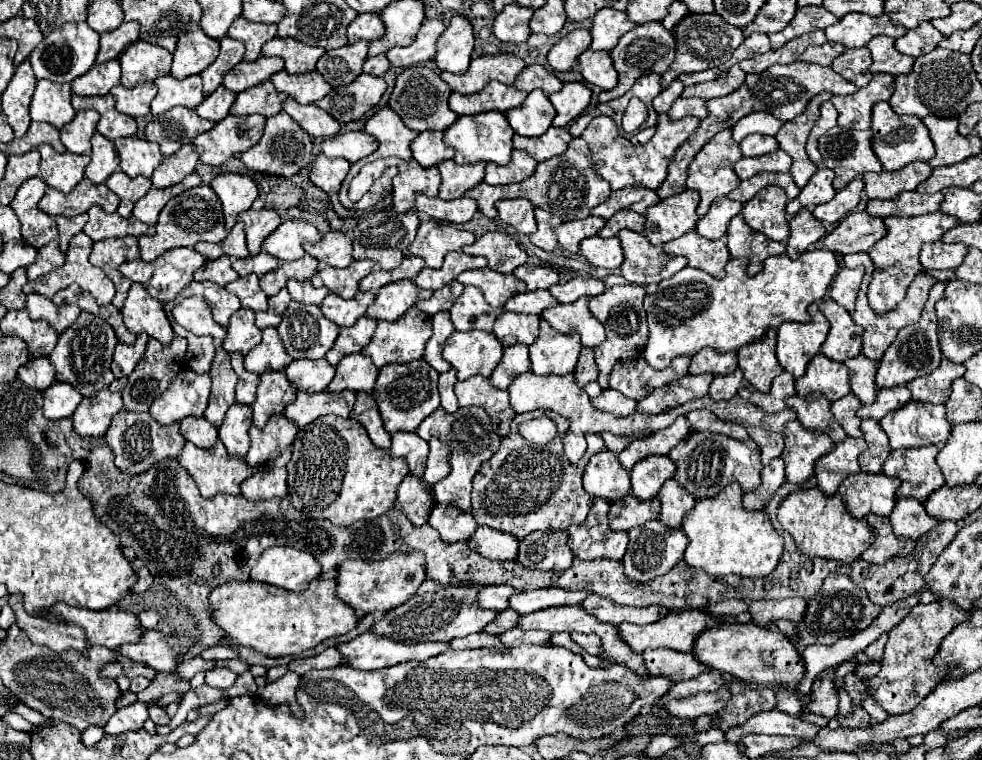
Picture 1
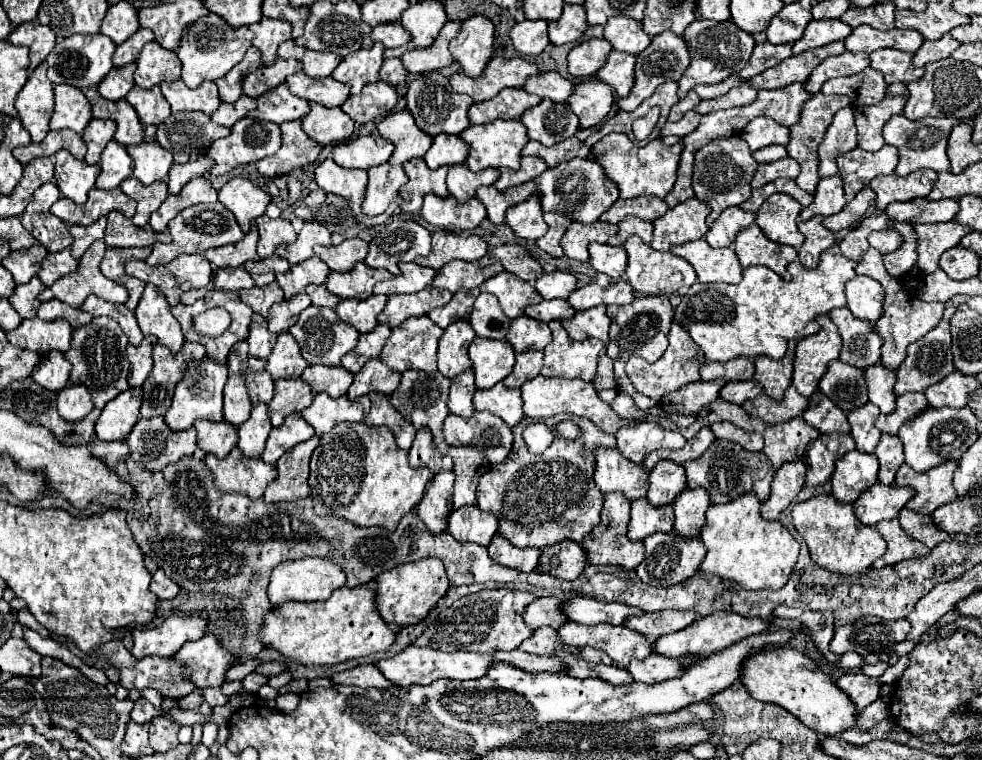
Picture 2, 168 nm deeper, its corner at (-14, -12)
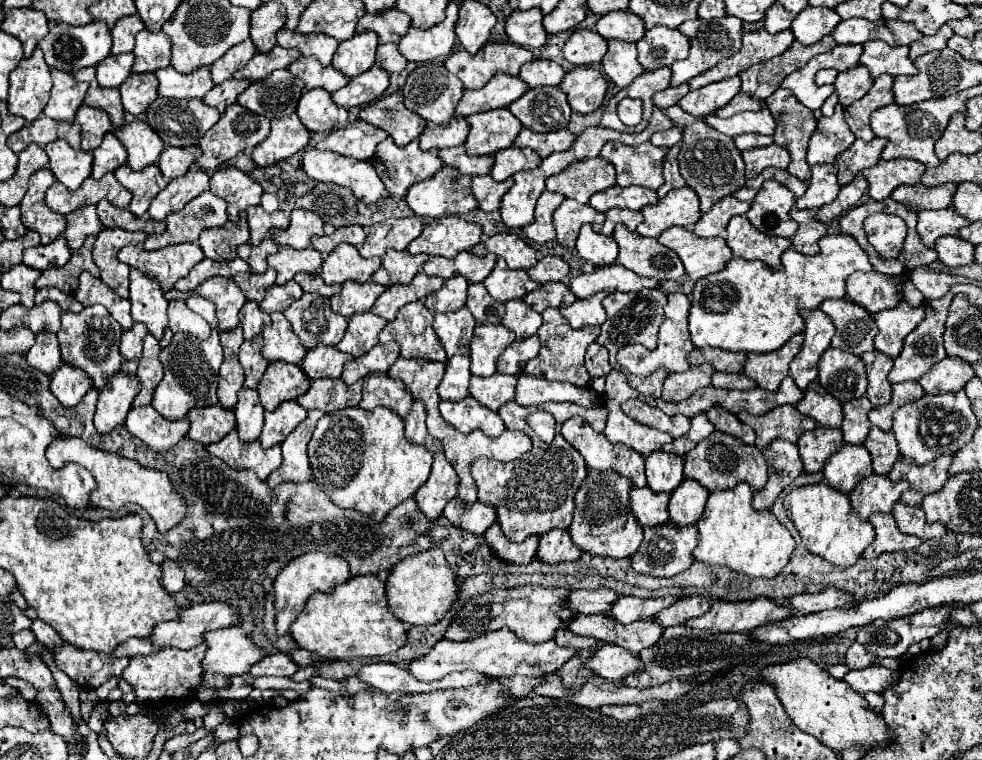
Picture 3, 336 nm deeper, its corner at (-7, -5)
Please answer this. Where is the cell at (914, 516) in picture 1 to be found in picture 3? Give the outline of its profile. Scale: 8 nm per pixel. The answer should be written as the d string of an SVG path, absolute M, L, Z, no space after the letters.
M901 501L895 503L893 517L897 521L897 527L905 535L915 535L919 539L933 539L933 537L943 537L947 533L943 523L927 523L921 507L911 507Z

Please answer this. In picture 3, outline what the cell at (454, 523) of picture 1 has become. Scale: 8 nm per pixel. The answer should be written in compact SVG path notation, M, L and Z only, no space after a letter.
M451 499L445 505L443 515L455 523L457 527L463 527L465 531L471 531L473 535L483 535L487 531L487 527L491 527L497 519L495 509L491 505L485 503L473 503L473 505L465 505L459 499Z

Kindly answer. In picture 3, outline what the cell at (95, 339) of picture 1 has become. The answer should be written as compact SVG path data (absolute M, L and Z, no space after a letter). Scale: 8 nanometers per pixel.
M103 305L85 307L77 315L65 311L61 315L61 329L59 329L57 337L59 337L63 361L73 367L83 369L87 373L87 377L93 381L95 389L105 387L109 377L113 377L121 369L121 361L123 361L121 353L119 353L121 327Z

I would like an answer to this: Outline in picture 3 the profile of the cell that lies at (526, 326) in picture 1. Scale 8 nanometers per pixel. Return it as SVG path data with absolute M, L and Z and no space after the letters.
M521 299L519 301L509 301L505 303L505 317L501 319L501 323L513 331L517 335L517 339L527 339L533 337L537 333L537 329L541 327L541 315L537 311L533 311L531 307L527 307Z

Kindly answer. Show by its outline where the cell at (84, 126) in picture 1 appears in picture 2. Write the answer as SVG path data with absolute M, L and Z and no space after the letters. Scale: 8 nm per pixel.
M92 118L82 134L88 152L86 152L86 162L88 164L98 164L100 162L100 154L106 148L106 144L114 138L116 132L116 122L114 120L96 120Z

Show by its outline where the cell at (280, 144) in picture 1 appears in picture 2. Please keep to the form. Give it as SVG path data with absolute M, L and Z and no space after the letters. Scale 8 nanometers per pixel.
M300 120L284 122L280 128L282 128L282 148L276 154L256 162L258 172L268 178L284 176L296 168L310 166L320 154L320 146L312 138L308 138L308 134L302 130Z

